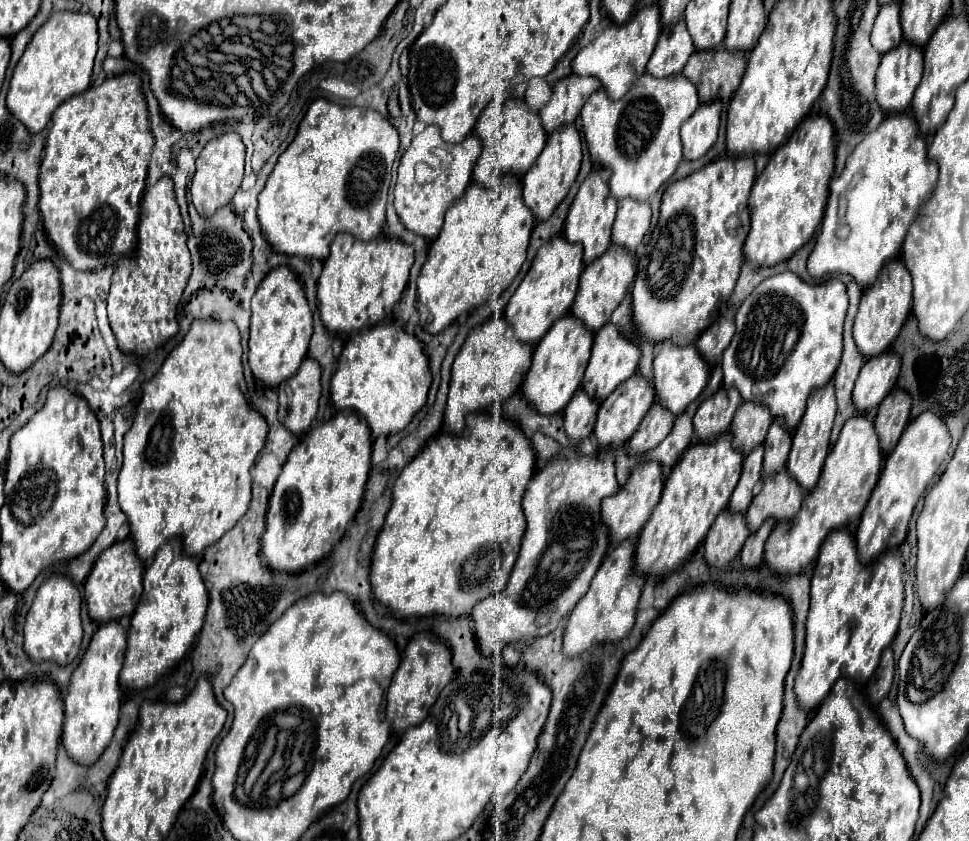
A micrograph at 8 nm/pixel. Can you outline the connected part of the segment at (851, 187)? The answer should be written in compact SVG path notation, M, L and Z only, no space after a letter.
M887 114L885 120L853 148L843 172L829 182L829 198L825 206L825 216L821 224L821 232L813 246L813 252L807 260L807 272L813 278L823 278L827 274L849 274L857 284L867 288L873 284L881 272L881 268L889 260L897 260L901 254L901 246L905 234L913 220L917 220L917 212L921 212L921 204L929 200L933 188L937 184L937 164L927 158L927 144L919 136L917 122L913 116Z

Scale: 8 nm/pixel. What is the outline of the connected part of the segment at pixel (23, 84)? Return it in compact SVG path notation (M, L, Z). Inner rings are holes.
M55 12L31 38L17 62L9 92L7 110L25 124L31 134L41 132L53 110L67 98L85 92L91 86L93 60L97 54L97 20L83 12Z

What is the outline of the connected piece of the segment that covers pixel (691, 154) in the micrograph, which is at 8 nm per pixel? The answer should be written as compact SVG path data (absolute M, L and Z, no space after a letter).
M719 102L701 104L695 114L681 126L683 160L697 160L715 144L719 130L719 114Z

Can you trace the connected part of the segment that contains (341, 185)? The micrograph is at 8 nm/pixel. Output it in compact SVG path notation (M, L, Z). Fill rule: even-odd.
M317 98L303 116L295 140L279 156L265 188L259 194L257 220L261 234L277 254L325 260L337 232L349 232L359 240L381 236L385 226L385 204L391 184L393 160L399 150L399 132L385 116L371 108L349 108Z

